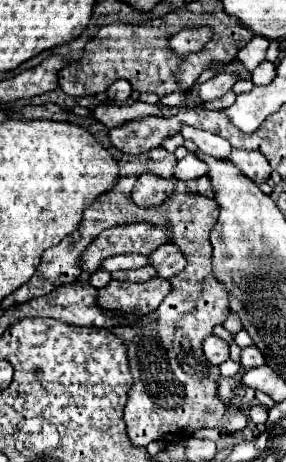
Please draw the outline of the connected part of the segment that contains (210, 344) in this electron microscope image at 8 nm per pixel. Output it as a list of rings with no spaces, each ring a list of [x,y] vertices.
[[[210,335],[206,341],[204,341],[204,355],[208,357],[208,361],[212,365],[220,365],[222,361],[226,361],[230,357],[228,353],[228,343],[216,335]]]

